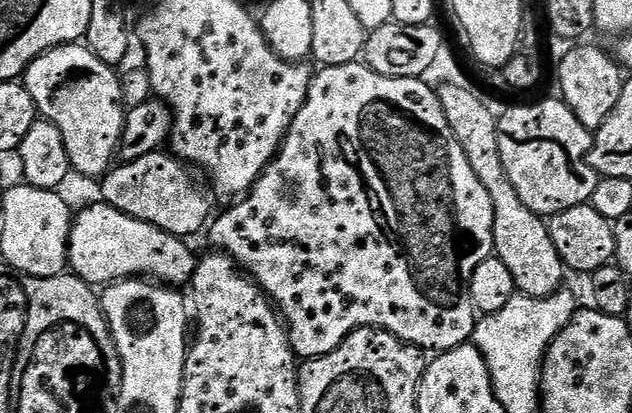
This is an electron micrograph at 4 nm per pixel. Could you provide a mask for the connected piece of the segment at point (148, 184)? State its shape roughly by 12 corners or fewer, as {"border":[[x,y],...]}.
{"border":[[175,154],[113,165],[101,199],[188,240],[213,199]]}

